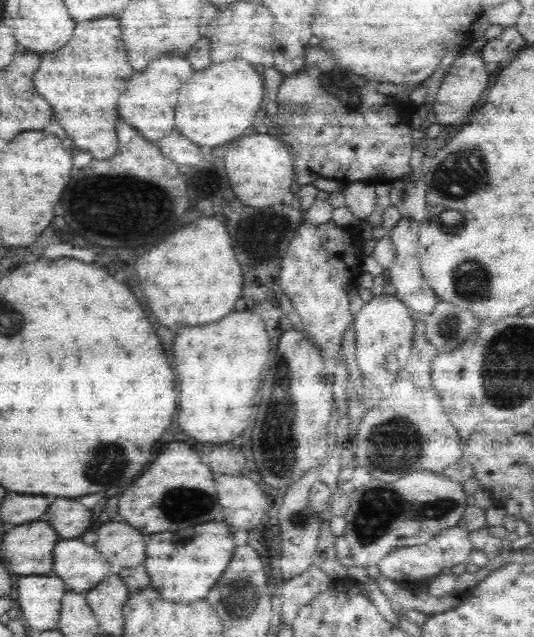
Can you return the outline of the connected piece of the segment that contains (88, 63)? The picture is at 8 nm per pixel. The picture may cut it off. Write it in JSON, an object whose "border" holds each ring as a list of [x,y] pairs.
{"border":[[[101,17],[97,21],[79,23],[73,39],[61,51],[43,55],[33,79],[37,91],[53,105],[55,119],[63,127],[69,127],[65,131],[75,145],[89,151],[94,159],[107,159],[118,150],[115,125],[111,123],[117,123],[117,99],[127,89],[125,83],[131,75],[133,69],[121,41],[119,21],[115,17]]]}

